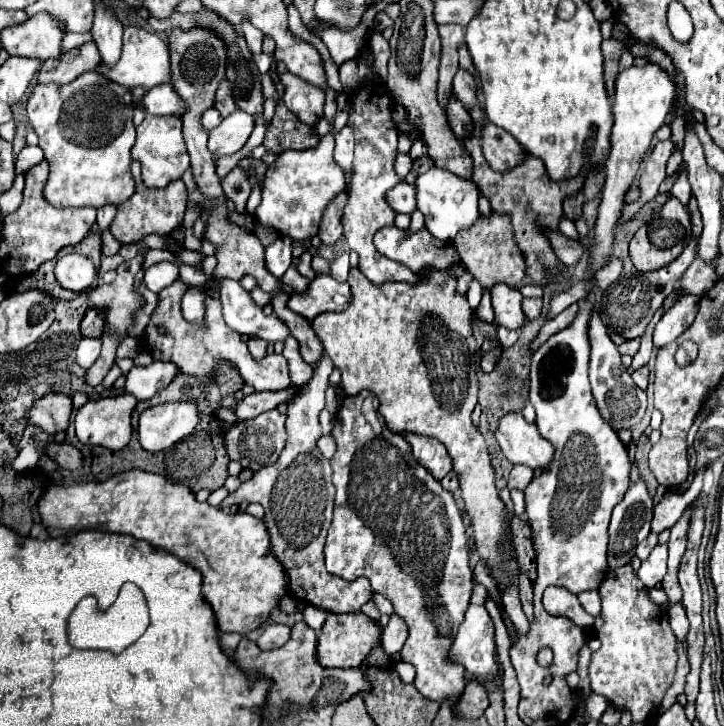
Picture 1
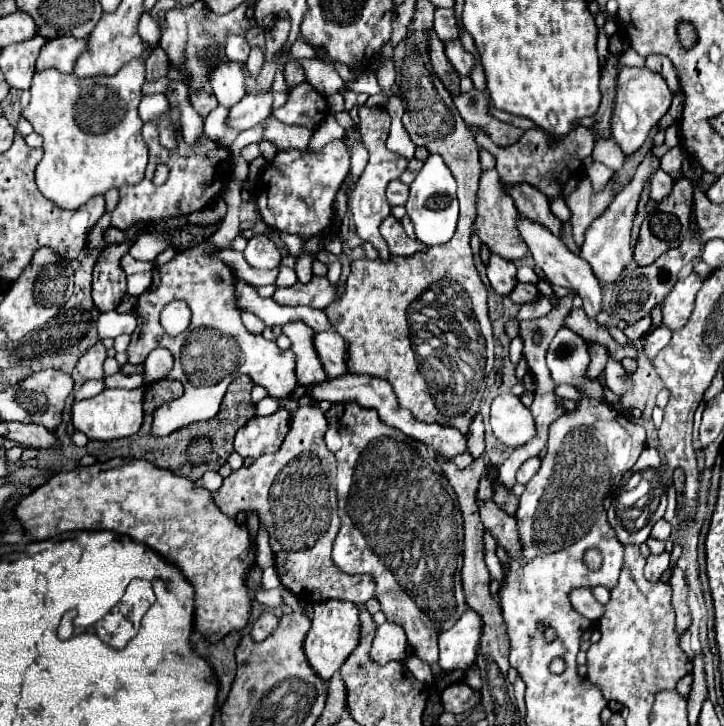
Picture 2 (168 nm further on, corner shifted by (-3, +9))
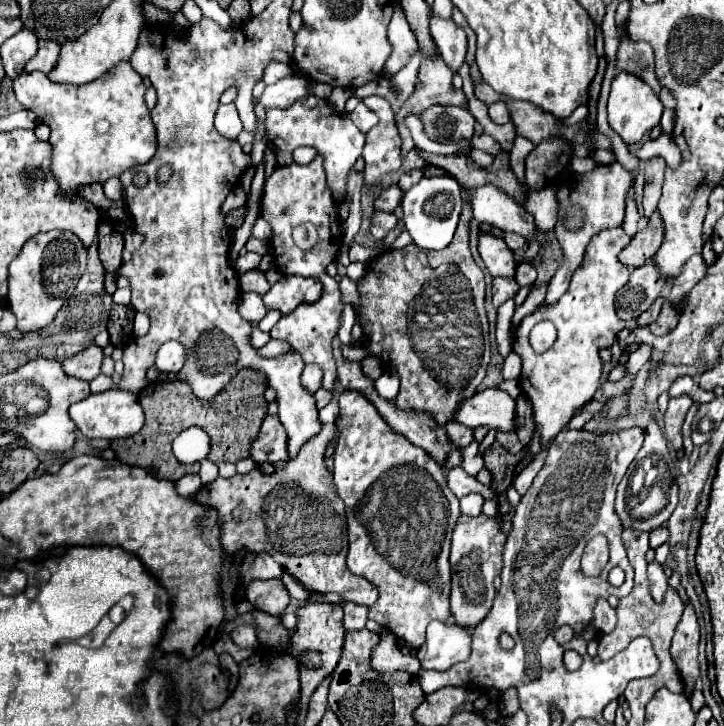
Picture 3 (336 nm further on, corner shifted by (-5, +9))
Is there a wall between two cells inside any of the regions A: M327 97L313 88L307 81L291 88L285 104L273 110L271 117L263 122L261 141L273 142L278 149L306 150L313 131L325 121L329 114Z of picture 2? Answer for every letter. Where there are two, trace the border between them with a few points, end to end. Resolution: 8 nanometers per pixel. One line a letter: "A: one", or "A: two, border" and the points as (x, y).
A: two, border (271, 117), (275, 117), (287, 124), (304, 126), (312, 131)

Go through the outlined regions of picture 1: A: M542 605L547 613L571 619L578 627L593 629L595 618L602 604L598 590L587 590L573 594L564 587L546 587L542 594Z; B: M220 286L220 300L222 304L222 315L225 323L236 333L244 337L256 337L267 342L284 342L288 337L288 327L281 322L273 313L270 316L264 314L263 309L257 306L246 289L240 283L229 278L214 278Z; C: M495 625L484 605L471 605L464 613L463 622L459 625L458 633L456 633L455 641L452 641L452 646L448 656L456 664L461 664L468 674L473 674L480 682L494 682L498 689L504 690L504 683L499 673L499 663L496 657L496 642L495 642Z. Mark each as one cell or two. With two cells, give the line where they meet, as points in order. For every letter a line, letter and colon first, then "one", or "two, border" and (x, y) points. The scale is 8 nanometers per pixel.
A: two, border (578, 594), (577, 597), (580, 604), (589, 613), (594, 615)
B: one
C: one

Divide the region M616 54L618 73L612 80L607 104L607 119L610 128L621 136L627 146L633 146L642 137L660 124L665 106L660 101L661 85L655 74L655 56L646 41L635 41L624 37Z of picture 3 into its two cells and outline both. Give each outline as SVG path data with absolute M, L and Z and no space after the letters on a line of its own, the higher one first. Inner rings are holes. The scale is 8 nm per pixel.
M624 37L616 54L616 69L630 71L646 81L656 95L660 95L661 85L655 74L655 56L646 41L635 41Z
M618 71L616 77L612 80L610 95L608 96L607 104L607 119L610 128L621 136L627 146L633 146L642 140L642 137L660 124L662 113L665 106L662 105L659 95L656 95L650 85L638 78L630 71Z

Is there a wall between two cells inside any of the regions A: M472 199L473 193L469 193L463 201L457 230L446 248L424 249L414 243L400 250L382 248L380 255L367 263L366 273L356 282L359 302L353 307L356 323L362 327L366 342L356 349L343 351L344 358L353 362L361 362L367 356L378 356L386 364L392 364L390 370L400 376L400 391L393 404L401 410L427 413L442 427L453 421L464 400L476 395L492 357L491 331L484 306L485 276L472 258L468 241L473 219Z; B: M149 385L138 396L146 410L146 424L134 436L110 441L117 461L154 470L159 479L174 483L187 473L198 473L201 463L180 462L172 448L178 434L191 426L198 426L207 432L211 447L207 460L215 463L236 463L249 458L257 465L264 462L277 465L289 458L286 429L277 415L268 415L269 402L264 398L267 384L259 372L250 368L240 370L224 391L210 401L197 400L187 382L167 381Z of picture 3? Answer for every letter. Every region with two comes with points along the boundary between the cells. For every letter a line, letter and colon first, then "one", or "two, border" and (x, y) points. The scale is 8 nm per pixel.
A: one
B: two, border (267, 414), (250, 443), (249, 457)

